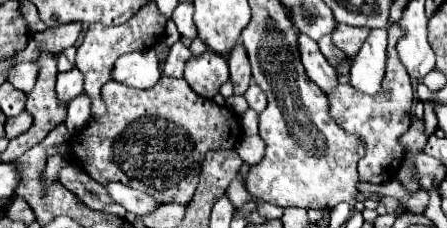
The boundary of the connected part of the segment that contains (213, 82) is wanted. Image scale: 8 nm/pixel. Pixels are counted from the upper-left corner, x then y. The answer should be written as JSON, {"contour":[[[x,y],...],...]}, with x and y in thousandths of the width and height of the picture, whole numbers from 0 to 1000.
{"contour":[[[459,224],[454,241],[427,250],[414,276],[414,355],[450,425],[477,434],[508,346],[512,346],[508,259],[490,232]]]}

